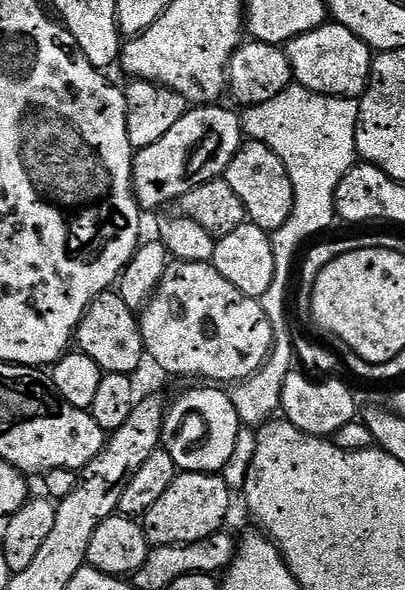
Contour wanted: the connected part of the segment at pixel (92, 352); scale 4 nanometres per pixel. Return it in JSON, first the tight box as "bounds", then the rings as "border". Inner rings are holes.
{"bounds":[75,294,146,373],"border":[[[106,294],[100,296],[82,318],[77,327],[75,344],[80,351],[86,352],[101,367],[102,373],[127,372],[136,373],[141,359],[146,359],[145,339],[141,336],[138,313],[129,309],[129,304],[121,296]]]}

